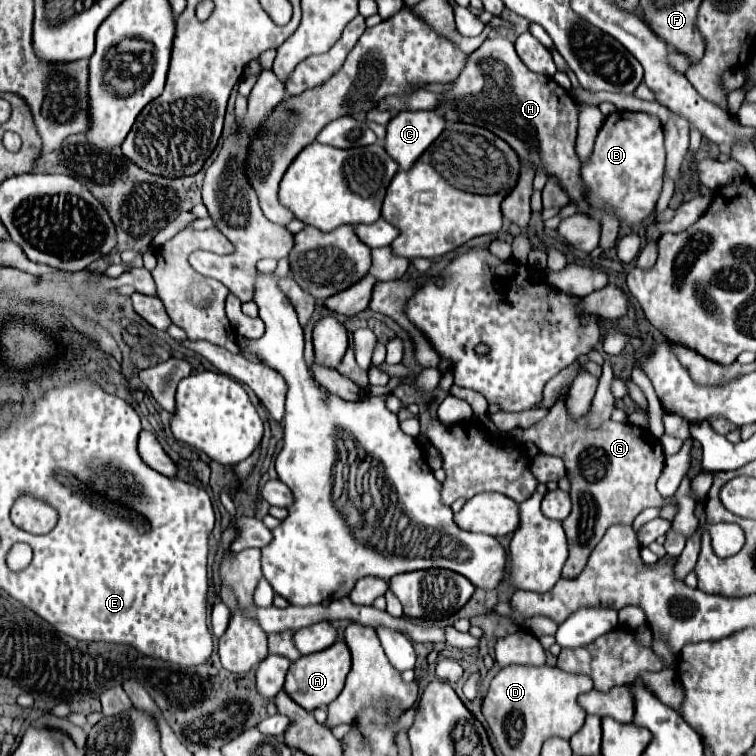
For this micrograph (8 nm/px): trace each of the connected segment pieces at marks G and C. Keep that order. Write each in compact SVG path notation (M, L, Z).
M567 393L559 399L559 405L553 405L549 415L529 429L500 432L484 414L473 414L472 421L497 437L523 437L525 443L531 441L539 447L539 451L557 455L565 461L567 477L571 481L569 495L573 501L573 511L563 521L563 529L569 541L569 559L563 565L563 577L571 579L583 571L591 551L603 539L609 525L631 525L643 509L663 505L663 497L655 489L655 483L663 473L665 457L659 439L649 431L631 423L615 423L611 419L593 429L587 421L587 415L579 419L569 415Z
M435 111L397 113L387 125L385 151L397 159L403 171L411 169L421 153L441 135L445 119Z

